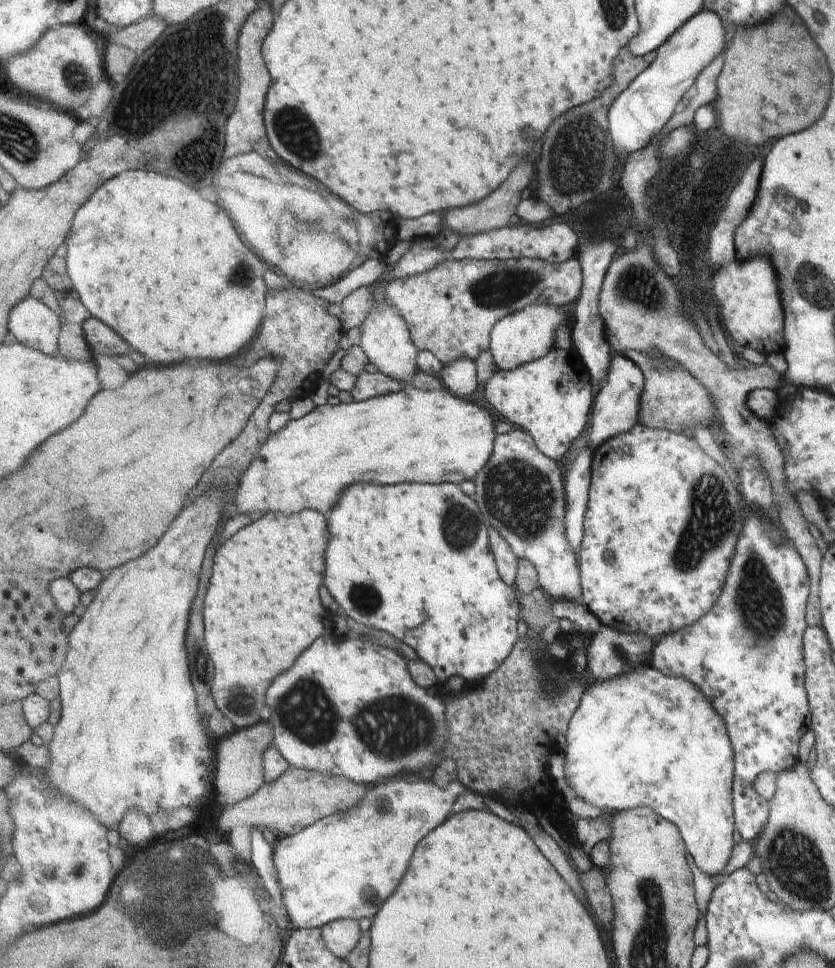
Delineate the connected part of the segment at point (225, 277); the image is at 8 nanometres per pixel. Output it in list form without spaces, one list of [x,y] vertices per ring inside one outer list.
[[[137,170],[125,171],[108,180],[80,208],[65,244],[68,250],[66,259],[69,276],[80,294],[80,299],[88,307],[92,316],[101,319],[107,326],[113,327],[113,330],[121,334],[137,352],[141,352],[143,356],[151,358],[157,364],[165,366],[165,364],[175,364],[189,358],[213,360],[213,362],[234,358],[239,350],[243,350],[253,338],[258,336],[267,317],[266,298],[267,290],[270,288],[267,288],[267,283],[263,280],[263,274],[265,274],[263,260],[259,260],[257,254],[243,242],[243,236],[239,236],[233,220],[221,206],[205,200],[201,192],[197,192],[195,188],[191,188],[190,184],[177,178],[169,178],[158,172]]]

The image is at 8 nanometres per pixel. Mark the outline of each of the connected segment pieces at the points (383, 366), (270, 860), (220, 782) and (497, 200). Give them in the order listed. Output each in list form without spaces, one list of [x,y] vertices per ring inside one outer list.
[[[387,302],[382,308],[377,308],[374,303],[374,309],[370,312],[368,319],[365,320],[361,328],[360,346],[363,347],[370,362],[374,364],[379,371],[389,375],[391,378],[400,380],[407,385],[413,382],[413,376],[419,371],[417,368],[417,352],[419,352],[419,349],[416,347],[416,343],[413,342],[408,323],[401,316],[401,313],[395,307],[392,307],[389,302]]]
[[[262,829],[252,832],[252,864],[262,878],[263,886],[280,909],[282,915],[288,917],[288,910],[283,902],[282,888],[279,884],[278,872],[274,861],[274,847],[267,842],[261,833]]]
[[[261,722],[251,728],[237,730],[232,735],[219,739],[215,791],[221,796],[222,803],[235,806],[252,797],[266,784],[264,753],[275,744],[274,738],[274,728],[267,725],[266,722]]]
[[[525,160],[512,172],[507,181],[496,190],[495,193],[490,194],[481,202],[469,205],[468,207],[449,209],[443,214],[443,222],[446,228],[455,232],[459,238],[472,237],[481,233],[488,233],[489,231],[496,231],[503,227],[509,227],[511,216],[516,214],[516,210],[521,199],[521,192],[529,186],[529,180],[533,174],[533,168],[536,164],[531,164]]]

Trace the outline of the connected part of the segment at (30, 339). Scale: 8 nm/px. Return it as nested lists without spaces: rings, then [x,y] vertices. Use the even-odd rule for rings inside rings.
[[[31,296],[10,315],[10,332],[17,341],[50,357],[59,356],[62,322],[56,311]]]

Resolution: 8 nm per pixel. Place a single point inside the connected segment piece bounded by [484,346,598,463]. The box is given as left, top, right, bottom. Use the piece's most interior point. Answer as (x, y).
(552, 398)

